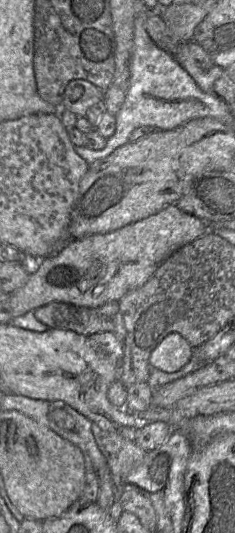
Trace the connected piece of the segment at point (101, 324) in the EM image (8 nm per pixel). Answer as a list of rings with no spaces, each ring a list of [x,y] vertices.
[[[110,301],[97,308],[51,302],[36,308],[33,312],[37,320],[49,328],[71,330],[84,336],[112,332],[122,341],[126,337],[119,301]]]

